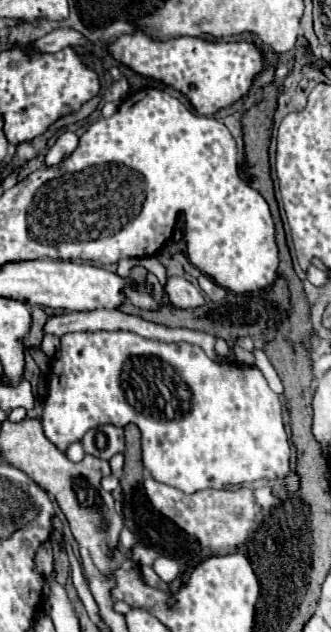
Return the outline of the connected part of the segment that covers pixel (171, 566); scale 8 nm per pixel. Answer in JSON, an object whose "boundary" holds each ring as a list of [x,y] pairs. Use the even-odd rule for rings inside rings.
{"boundary":[[[158,557],[152,567],[154,567],[154,571],[160,575],[160,579],[166,581],[166,583],[174,581],[176,575],[178,575],[178,571],[180,571],[178,563],[176,563],[174,559],[170,559],[170,557]]]}

